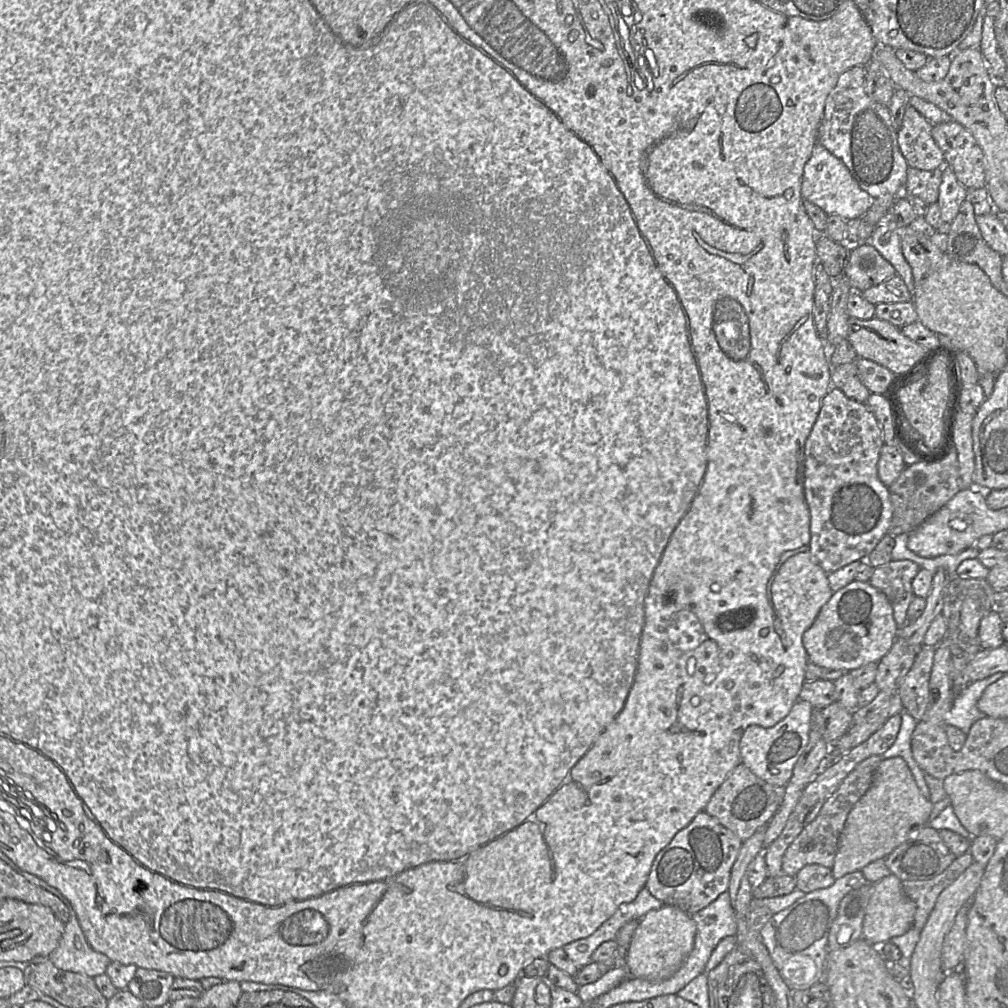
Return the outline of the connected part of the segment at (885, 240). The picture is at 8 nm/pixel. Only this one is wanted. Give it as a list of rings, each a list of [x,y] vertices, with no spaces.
[[[881,222],[876,226],[874,232],[869,237],[868,244],[875,247],[878,252],[893,265],[897,275],[903,279],[913,295],[914,279],[912,269],[902,253],[902,234],[898,233],[898,231],[893,231],[896,227],[895,222],[889,225],[887,222]]]

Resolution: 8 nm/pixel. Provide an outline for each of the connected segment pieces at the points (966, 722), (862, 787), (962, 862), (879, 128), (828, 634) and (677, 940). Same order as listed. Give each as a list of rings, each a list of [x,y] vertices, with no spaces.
[[[997,672],[969,684],[955,698],[951,710],[945,715],[944,724],[955,726],[967,735],[976,721],[986,717],[977,707],[980,697],[988,686],[998,681],[1004,674],[1006,673]]]
[[[871,756],[860,762],[840,783],[835,792],[827,799],[817,817],[811,821],[789,845],[782,859],[782,873],[793,876],[806,865],[819,864],[827,868],[834,865],[840,834],[847,816],[854,805],[868,791],[874,773],[882,760],[881,756]]]
[[[967,852],[956,857],[942,873],[932,879],[902,881],[905,895],[916,904],[913,928],[919,932],[922,931],[940,893],[952,884],[973,862],[973,856]]]
[[[854,66],[840,75],[825,102],[818,143],[845,164],[860,188],[872,198],[887,194],[898,198],[904,193],[909,166],[899,148],[888,108],[867,92],[866,74],[865,66]]]
[[[854,580],[833,593],[814,623],[804,632],[802,642],[809,662],[827,669],[850,672],[878,663],[890,651],[898,629],[888,598],[869,582]]]
[[[671,905],[651,910],[640,920],[626,957],[626,968],[633,978],[661,981],[670,978],[694,947],[697,925],[689,913]]]

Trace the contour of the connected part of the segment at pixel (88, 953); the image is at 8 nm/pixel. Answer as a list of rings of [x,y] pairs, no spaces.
[[[47,883],[44,888],[60,896],[69,906],[69,921],[65,924],[64,933],[57,948],[48,959],[61,970],[80,973],[92,978],[105,974],[111,960],[88,944],[71,903]]]

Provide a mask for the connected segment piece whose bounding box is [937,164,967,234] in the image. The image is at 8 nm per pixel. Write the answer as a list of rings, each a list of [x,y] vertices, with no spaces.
[[[945,164],[942,167],[942,182],[937,200],[941,212],[938,232],[948,234],[961,204],[966,199],[967,188],[959,183],[952,169]]]

